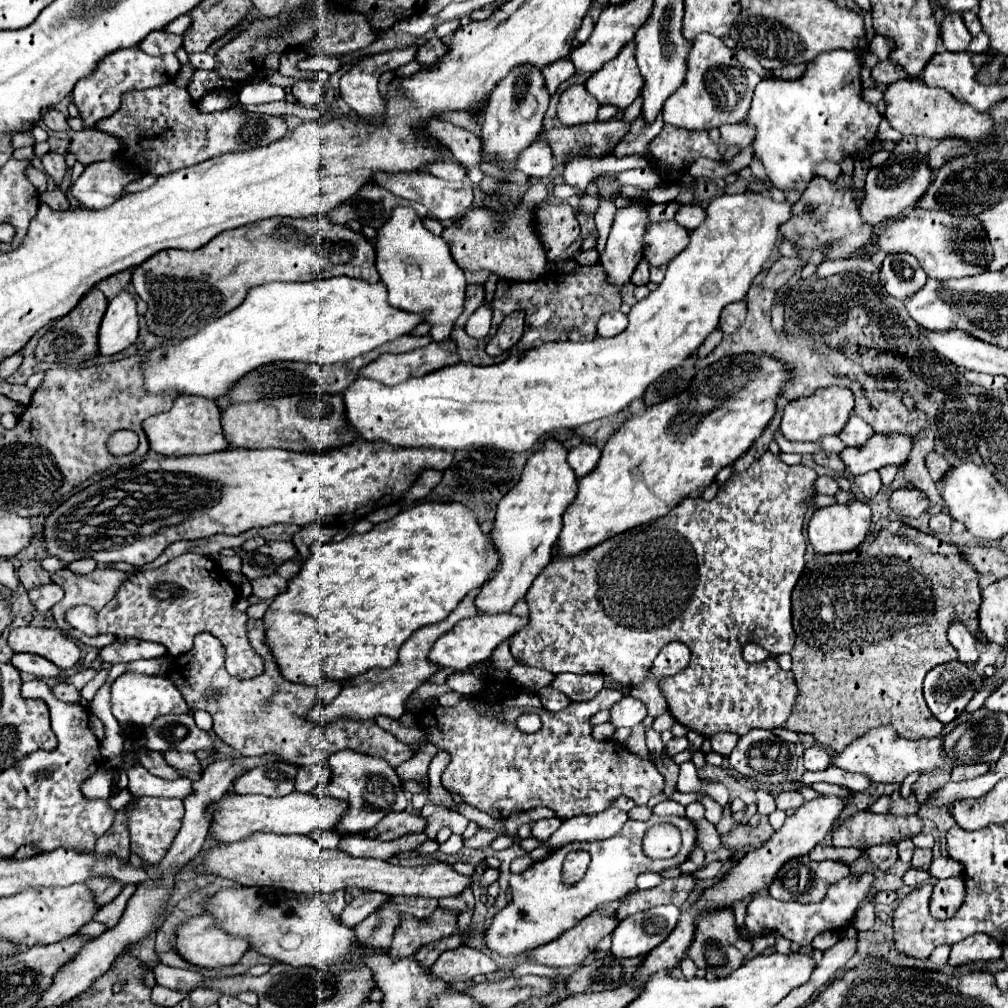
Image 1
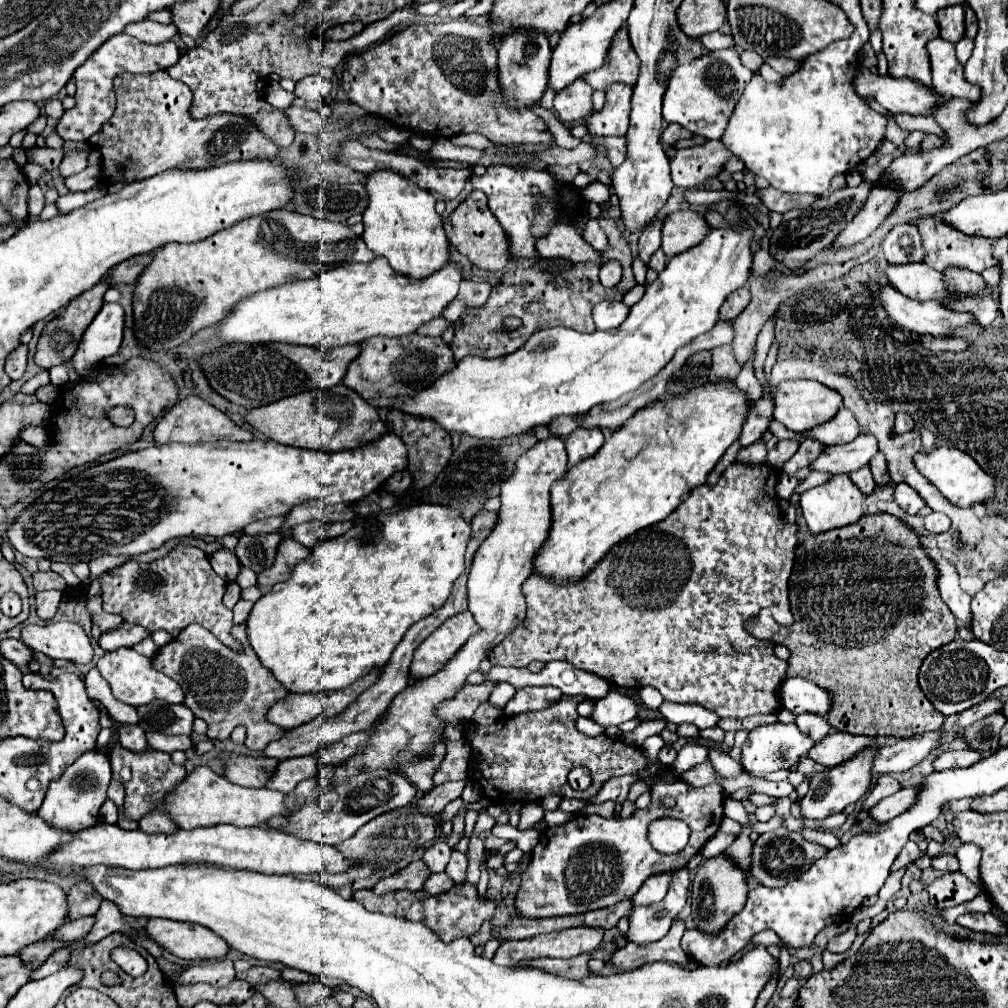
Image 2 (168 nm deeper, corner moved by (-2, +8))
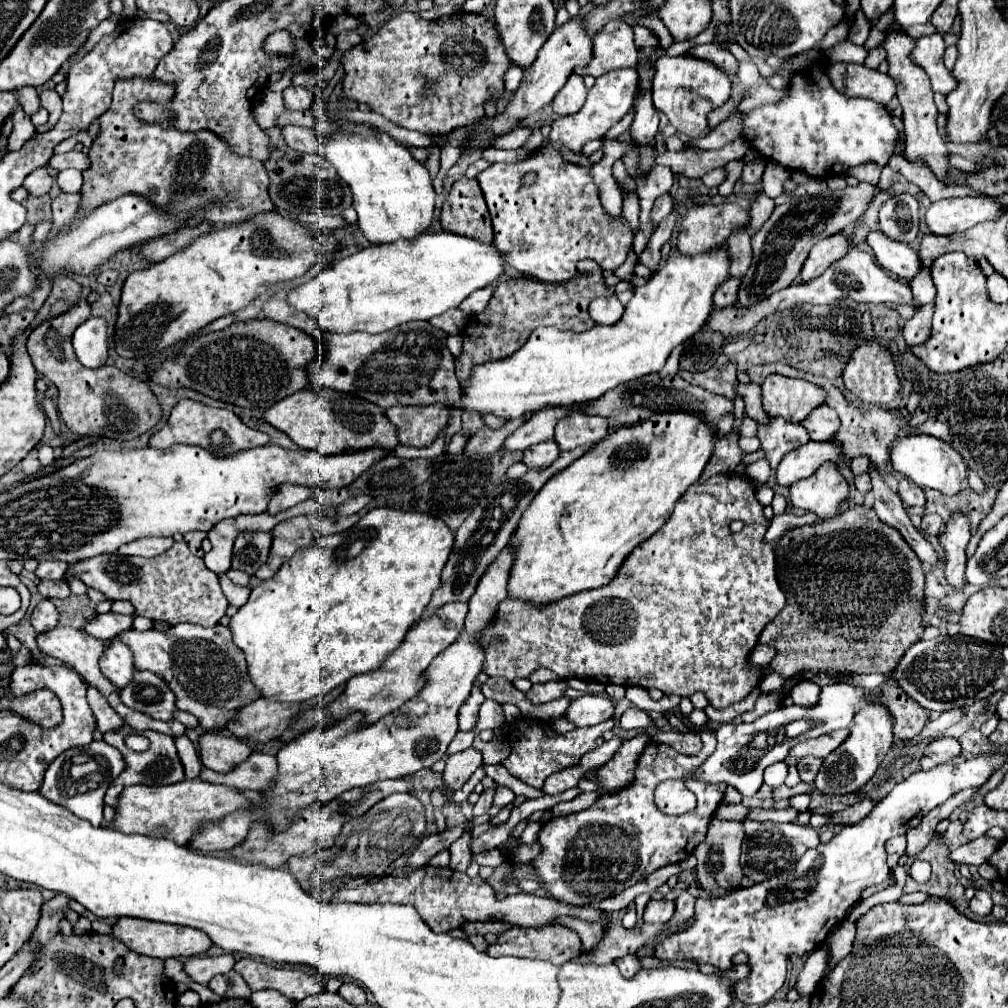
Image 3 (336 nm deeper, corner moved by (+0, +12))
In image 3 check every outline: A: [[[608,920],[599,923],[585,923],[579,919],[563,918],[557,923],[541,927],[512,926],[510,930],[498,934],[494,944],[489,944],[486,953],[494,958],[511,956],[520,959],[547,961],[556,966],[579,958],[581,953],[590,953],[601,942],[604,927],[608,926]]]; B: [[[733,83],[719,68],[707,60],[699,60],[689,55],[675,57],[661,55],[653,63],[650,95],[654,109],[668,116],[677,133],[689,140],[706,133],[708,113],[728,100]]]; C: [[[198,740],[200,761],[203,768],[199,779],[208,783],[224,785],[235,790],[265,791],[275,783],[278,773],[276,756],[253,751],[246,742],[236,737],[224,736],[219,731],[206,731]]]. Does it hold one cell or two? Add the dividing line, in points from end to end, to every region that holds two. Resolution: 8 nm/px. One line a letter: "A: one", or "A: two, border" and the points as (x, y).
A: two, border (556, 923), (570, 927), (576, 933), (580, 938), (583, 952)
B: one
C: two, border (252, 750), (240, 763), (228, 771), (219, 772), (207, 766), (203, 767)

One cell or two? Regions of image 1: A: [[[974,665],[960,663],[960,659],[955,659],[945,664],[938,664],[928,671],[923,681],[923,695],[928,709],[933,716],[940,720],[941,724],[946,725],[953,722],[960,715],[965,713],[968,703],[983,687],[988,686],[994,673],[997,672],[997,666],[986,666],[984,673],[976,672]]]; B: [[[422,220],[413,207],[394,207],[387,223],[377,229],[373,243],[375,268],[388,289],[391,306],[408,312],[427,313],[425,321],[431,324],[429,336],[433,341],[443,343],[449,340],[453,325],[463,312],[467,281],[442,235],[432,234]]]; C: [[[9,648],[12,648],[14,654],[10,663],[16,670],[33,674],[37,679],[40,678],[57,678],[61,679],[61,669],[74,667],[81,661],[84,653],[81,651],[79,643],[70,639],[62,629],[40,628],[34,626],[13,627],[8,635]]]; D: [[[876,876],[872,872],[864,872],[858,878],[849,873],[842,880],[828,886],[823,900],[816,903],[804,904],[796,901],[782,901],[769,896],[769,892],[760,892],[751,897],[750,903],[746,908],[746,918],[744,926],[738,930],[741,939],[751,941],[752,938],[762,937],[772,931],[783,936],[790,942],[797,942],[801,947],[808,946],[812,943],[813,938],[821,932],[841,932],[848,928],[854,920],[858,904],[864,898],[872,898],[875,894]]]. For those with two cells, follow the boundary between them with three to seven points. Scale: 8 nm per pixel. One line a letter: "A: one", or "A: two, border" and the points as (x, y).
A: one
B: one
C: two, border (14, 653), (36, 653), (49, 659), (61, 668)
D: one

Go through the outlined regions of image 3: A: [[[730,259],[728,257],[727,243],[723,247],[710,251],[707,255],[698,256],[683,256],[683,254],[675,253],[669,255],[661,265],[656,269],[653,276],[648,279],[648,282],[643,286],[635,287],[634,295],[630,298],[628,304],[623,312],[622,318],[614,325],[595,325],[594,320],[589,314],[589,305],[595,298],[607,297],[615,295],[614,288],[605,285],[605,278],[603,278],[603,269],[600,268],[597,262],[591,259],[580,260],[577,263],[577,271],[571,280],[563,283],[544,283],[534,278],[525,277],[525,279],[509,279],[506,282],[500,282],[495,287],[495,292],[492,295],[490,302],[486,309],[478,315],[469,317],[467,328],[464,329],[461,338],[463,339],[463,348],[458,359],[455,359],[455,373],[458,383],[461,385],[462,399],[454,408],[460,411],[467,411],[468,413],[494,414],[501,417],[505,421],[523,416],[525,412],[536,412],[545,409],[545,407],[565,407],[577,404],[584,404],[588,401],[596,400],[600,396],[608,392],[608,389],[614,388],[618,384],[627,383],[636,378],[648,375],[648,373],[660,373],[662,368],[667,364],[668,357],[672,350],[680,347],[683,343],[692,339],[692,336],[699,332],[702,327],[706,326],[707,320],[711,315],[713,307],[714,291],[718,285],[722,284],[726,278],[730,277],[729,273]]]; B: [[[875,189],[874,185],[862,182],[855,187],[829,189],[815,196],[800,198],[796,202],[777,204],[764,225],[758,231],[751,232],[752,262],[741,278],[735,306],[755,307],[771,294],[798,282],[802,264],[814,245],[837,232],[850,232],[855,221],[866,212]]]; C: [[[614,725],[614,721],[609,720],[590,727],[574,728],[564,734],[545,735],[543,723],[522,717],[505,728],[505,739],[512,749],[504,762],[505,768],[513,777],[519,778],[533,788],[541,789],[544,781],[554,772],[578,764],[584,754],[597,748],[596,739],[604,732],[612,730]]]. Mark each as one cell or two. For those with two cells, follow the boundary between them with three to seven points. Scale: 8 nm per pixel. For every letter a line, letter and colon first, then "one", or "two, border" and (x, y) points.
A: two, border (595, 325), (583, 331), (539, 326), (510, 355), (479, 363), (461, 386)
B: one
C: one

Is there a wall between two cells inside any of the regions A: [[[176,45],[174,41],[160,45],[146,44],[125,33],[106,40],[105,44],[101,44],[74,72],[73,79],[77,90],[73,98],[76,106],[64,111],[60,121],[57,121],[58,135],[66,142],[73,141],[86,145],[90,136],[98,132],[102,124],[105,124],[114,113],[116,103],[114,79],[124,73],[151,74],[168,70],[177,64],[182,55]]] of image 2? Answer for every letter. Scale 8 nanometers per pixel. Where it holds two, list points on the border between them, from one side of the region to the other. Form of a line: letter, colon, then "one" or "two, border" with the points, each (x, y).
A: one

